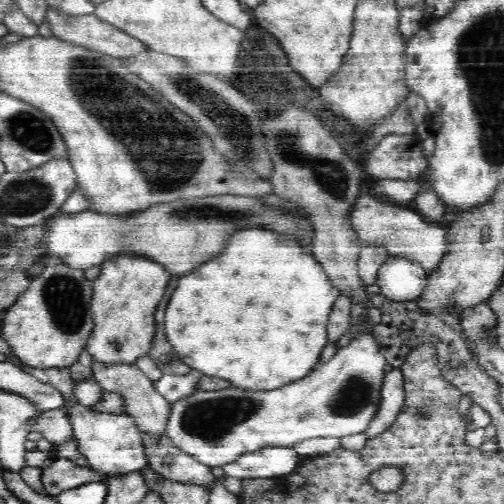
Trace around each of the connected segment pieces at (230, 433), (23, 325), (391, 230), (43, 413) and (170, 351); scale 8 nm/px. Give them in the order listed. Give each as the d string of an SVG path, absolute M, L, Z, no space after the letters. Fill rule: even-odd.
M372 325L371 334L362 334L362 336L356 336L354 340L350 341L346 346L339 347L336 354L329 358L326 362L319 362L316 364L313 372L305 377L302 381L297 381L291 385L284 386L283 389L278 390L268 390L262 392L253 392L252 390L238 390L233 387L228 387L218 391L204 391L198 390L194 394L190 394L188 398L182 399L181 401L172 402L169 407L169 416L165 420L165 433L172 439L174 445L178 449L182 449L184 452L191 454L198 462L208 465L209 467L214 466L224 466L229 462L234 462L242 454L247 452L256 452L260 449L271 447L271 446L285 446L292 447L293 444L297 442L302 442L308 438L325 437L331 436L336 438L342 438L343 436L348 436L349 434L358 434L359 432L365 432L367 426L370 424L374 413L378 410L378 405L380 404L380 395L382 392L382 384L386 376L386 371L384 371L384 365L387 364L385 356L380 352L380 345L378 345L378 340L374 337Z
M63 263L60 266L48 266L32 281L27 292L10 309L4 310L2 336L8 343L10 352L21 364L34 368L69 368L79 360L95 326L90 306L92 297L93 286L86 281L84 271Z
M364 188L355 197L350 214L352 227L359 233L360 247L386 247L391 257L402 257L433 271L449 253L451 236L443 223L428 222L420 213L392 204L371 194Z
M65 408L48 411L40 409L40 414L34 417L36 422L28 422L32 430L40 432L57 446L68 442L73 436L73 426Z
M174 274L172 282L168 282L167 290L164 291L162 300L160 300L160 304L156 308L156 314L154 314L154 321L156 321L155 333L152 346L147 354L156 362L157 367L162 371L162 375L169 376L183 376L189 374L193 369L182 362L182 359L176 354L174 347L169 343L165 335L164 314L166 314L166 308L168 308L168 302L170 302L170 296L172 296L176 284L178 284L178 276Z

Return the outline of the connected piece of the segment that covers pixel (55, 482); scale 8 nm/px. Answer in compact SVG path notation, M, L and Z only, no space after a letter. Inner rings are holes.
M62 457L41 468L41 479L44 492L52 497L56 497L63 490L78 488L89 482L106 483L106 477L92 467L79 466L75 461Z

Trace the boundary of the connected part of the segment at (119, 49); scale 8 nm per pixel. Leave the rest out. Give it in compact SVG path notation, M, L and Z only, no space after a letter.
M49 8L47 18L53 36L63 39L65 42L78 43L80 46L98 53L130 61L132 58L138 58L140 54L146 54L149 50L147 44L140 42L130 34L126 34L123 30L117 29L114 25L101 21L95 14L80 18L61 18L61 14L57 10Z

